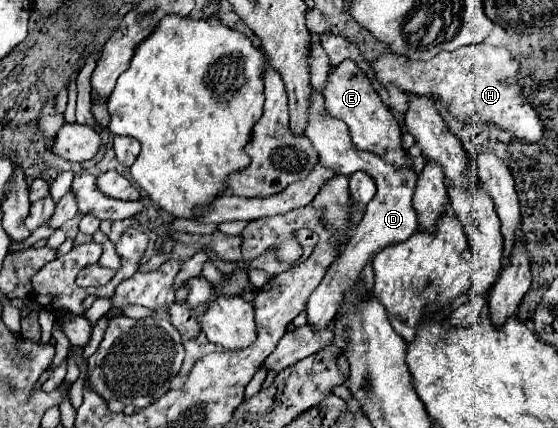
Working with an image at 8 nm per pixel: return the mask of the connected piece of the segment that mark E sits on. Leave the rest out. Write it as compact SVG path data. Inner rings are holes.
M345 59L337 67L333 67L327 81L325 81L325 89L321 93L323 93L323 99L325 99L327 115L343 121L349 127L351 139L353 139L357 149L377 153L385 161L389 161L397 167L411 167L411 163L405 159L405 151L401 147L401 127L399 127L399 123L389 113L387 105L383 105L379 93L373 89L371 81L367 79L367 75L361 71L361 67L355 61Z

